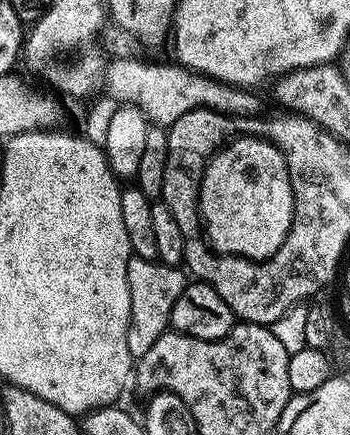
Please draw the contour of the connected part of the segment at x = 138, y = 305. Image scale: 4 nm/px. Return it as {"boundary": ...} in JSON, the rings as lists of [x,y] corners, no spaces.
{"boundary":[[[132,257],[127,261],[127,283],[131,319],[127,329],[127,343],[132,359],[141,360],[162,334],[168,333],[173,304],[189,281],[188,275],[179,266],[167,266],[154,258]]]}

